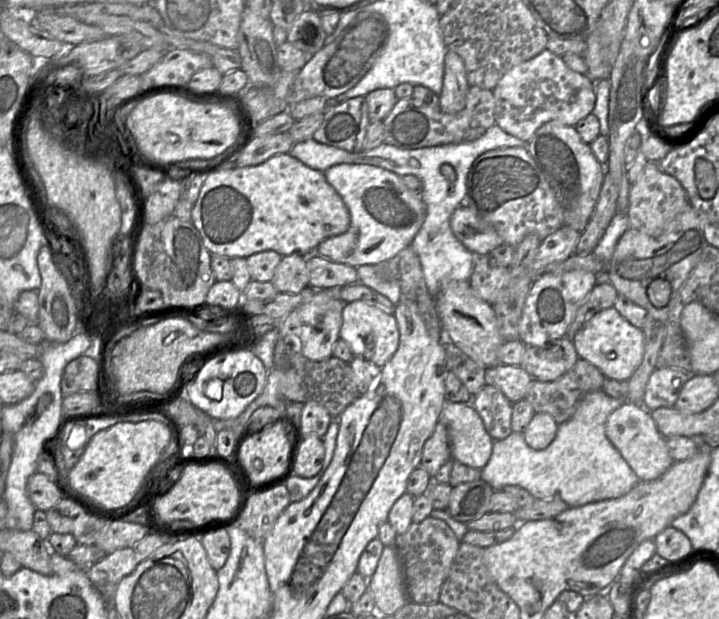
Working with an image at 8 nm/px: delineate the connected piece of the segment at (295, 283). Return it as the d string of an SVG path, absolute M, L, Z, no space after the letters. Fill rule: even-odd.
M297 254L281 258L270 281L279 293L297 294L309 286L306 258Z

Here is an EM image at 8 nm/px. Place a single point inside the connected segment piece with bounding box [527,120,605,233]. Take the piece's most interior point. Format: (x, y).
(574, 174)

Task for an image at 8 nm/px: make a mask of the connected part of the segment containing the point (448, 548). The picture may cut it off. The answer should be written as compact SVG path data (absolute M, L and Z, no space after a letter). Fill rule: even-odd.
M431 516L421 522L413 522L404 534L396 536L394 547L400 561L406 593L411 602L439 602L442 584L449 574L460 543L445 521Z

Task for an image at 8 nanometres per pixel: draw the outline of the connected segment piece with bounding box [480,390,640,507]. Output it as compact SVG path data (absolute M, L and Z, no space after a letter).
M603 390L586 393L579 401L573 416L558 424L555 438L542 450L531 448L523 433L511 432L506 438L495 440L489 461L481 470L481 478L493 489L502 490L505 486L519 486L527 490L535 499L560 498L569 507L579 507L588 503L615 499L627 494L640 479L614 447L606 435L606 422L609 415L622 406L627 399L617 399Z

